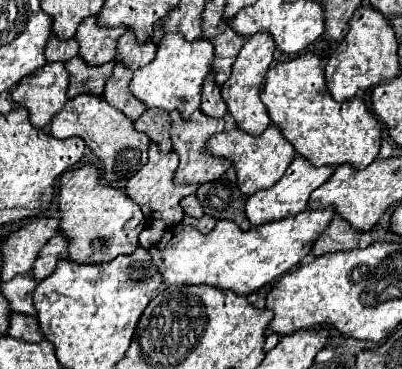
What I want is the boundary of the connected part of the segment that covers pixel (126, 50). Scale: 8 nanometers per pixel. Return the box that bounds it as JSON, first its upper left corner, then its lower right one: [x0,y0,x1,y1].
[115,29,157,71]

